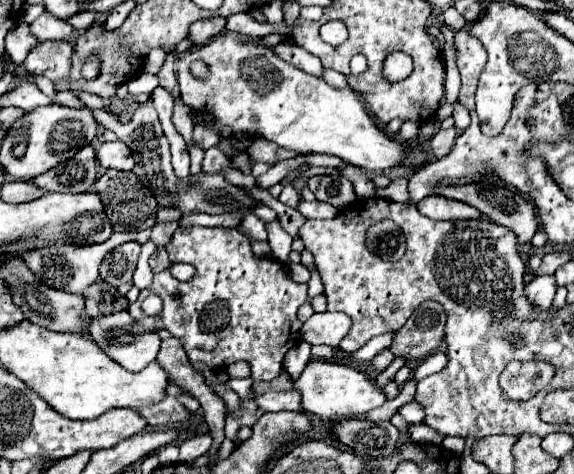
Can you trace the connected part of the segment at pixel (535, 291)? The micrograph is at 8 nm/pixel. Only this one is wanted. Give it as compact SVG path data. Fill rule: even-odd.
M539 275L525 285L525 295L531 299L533 305L549 309L555 297L555 289L555 275Z

